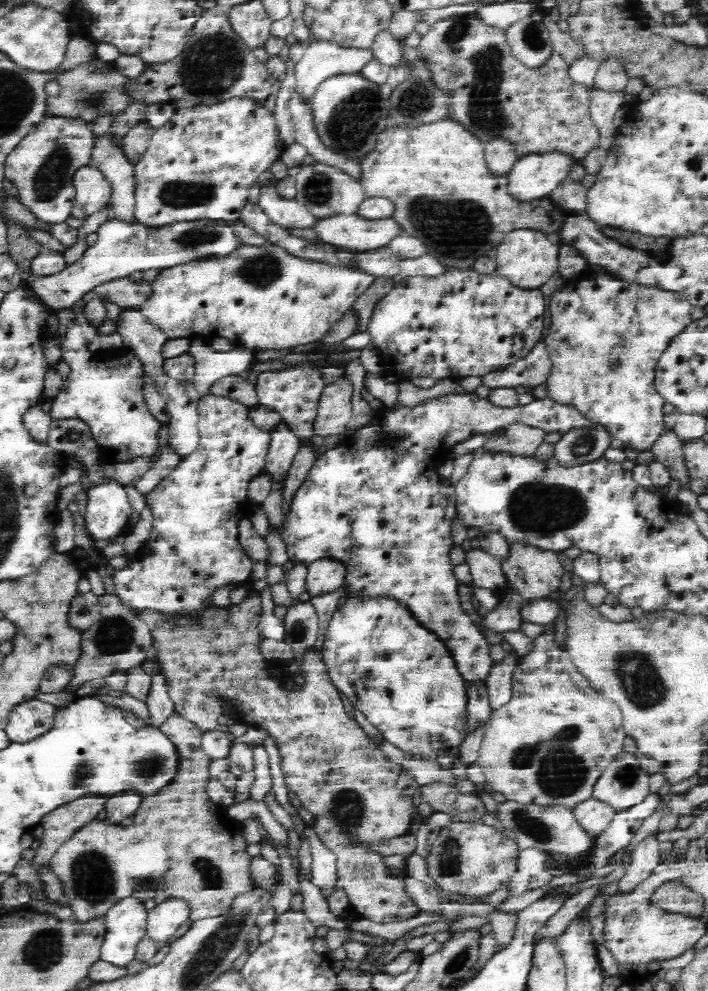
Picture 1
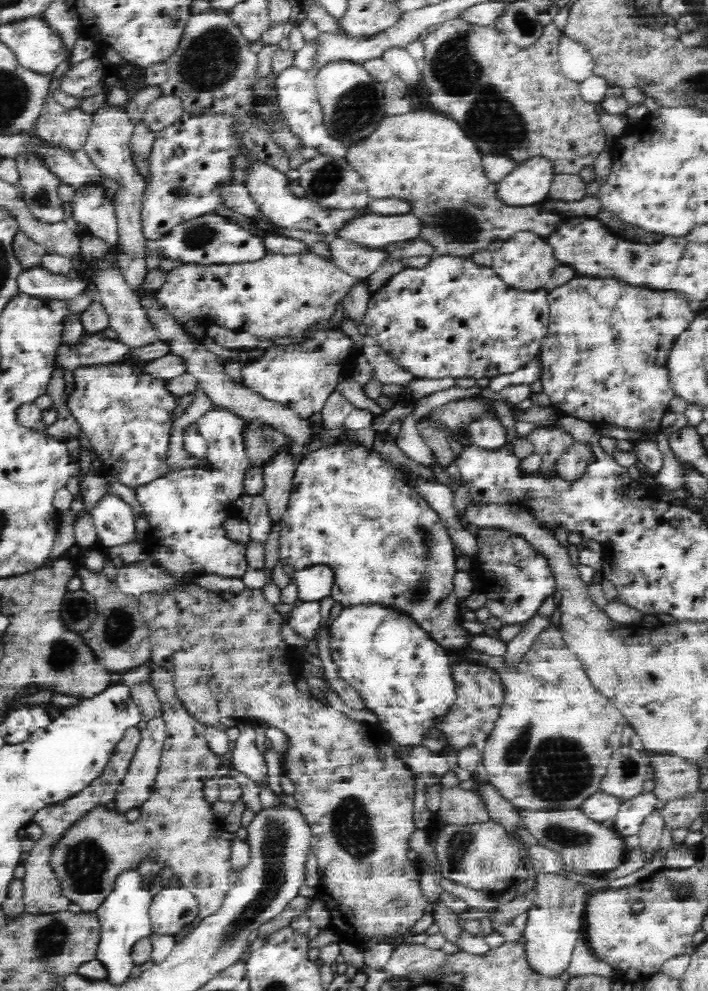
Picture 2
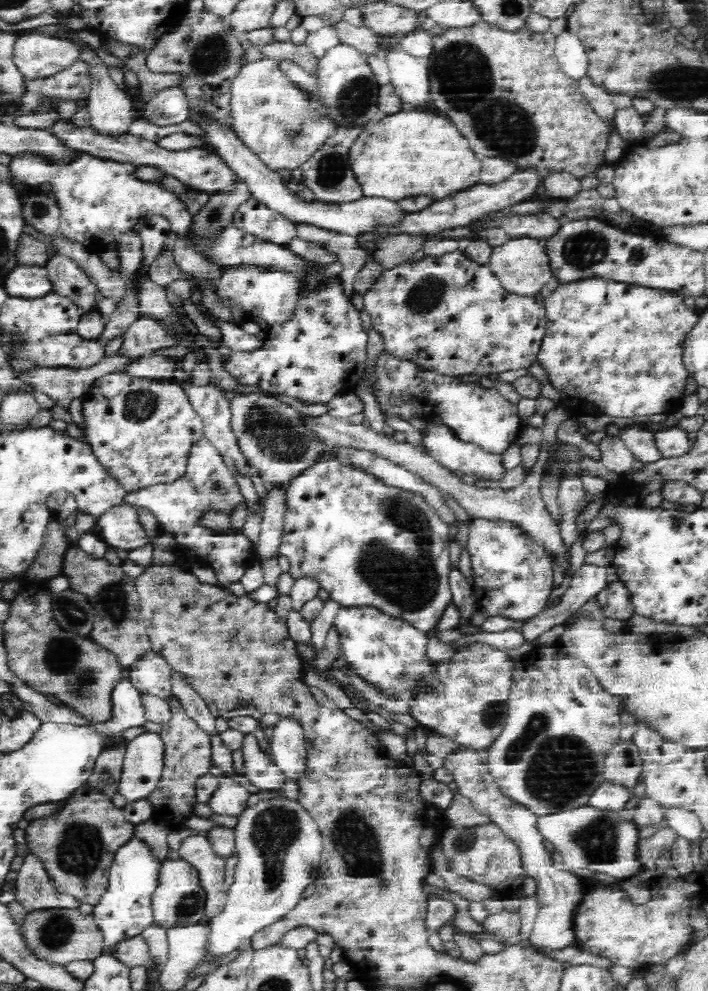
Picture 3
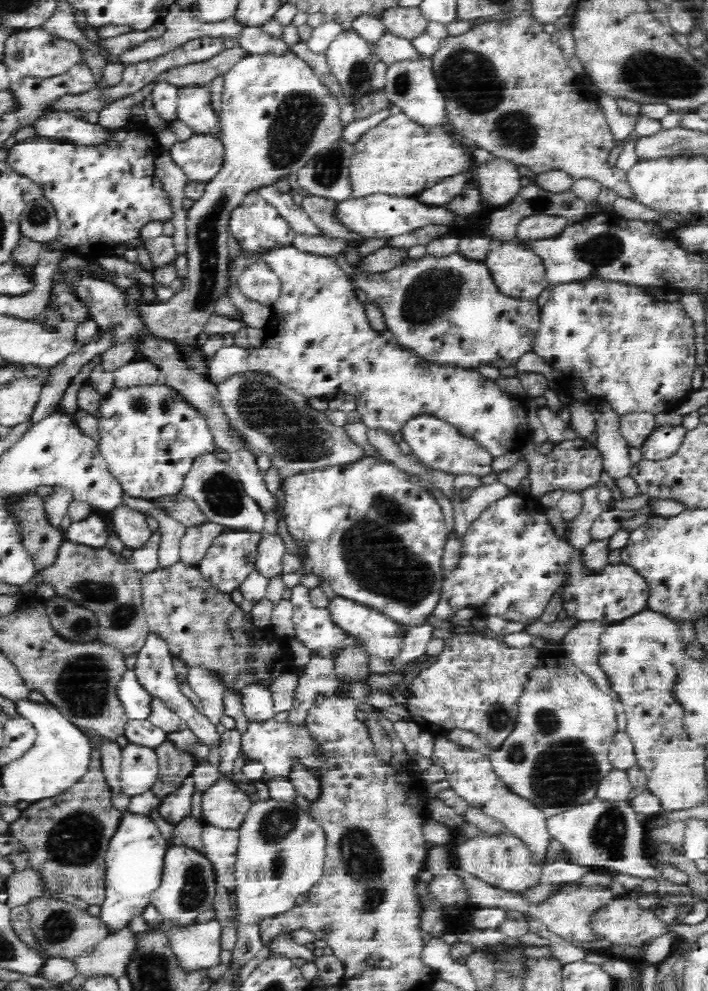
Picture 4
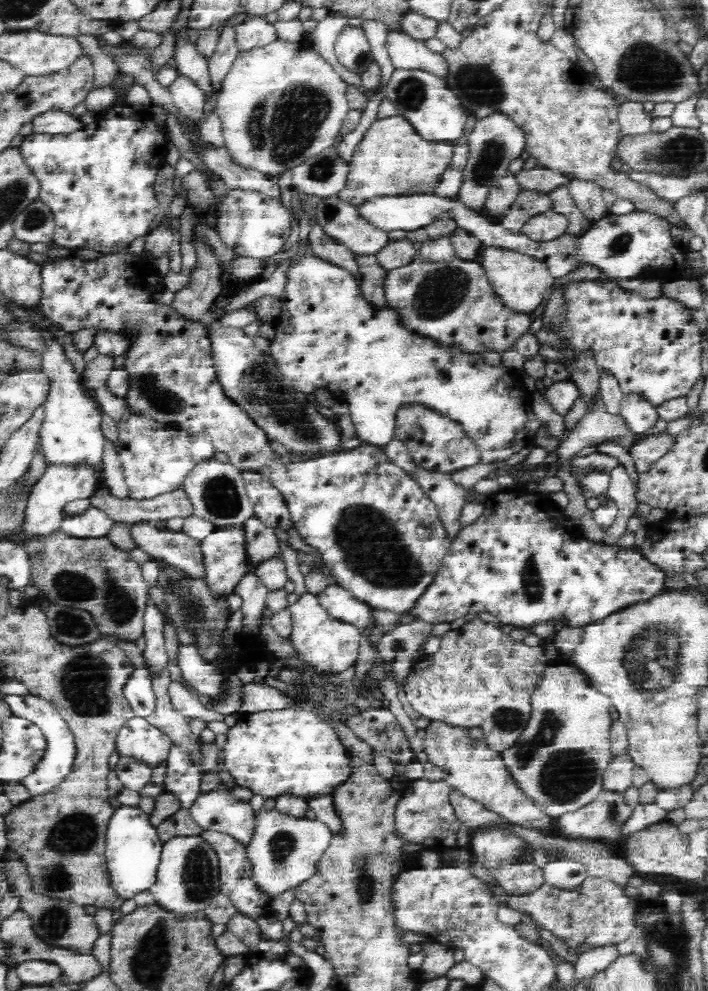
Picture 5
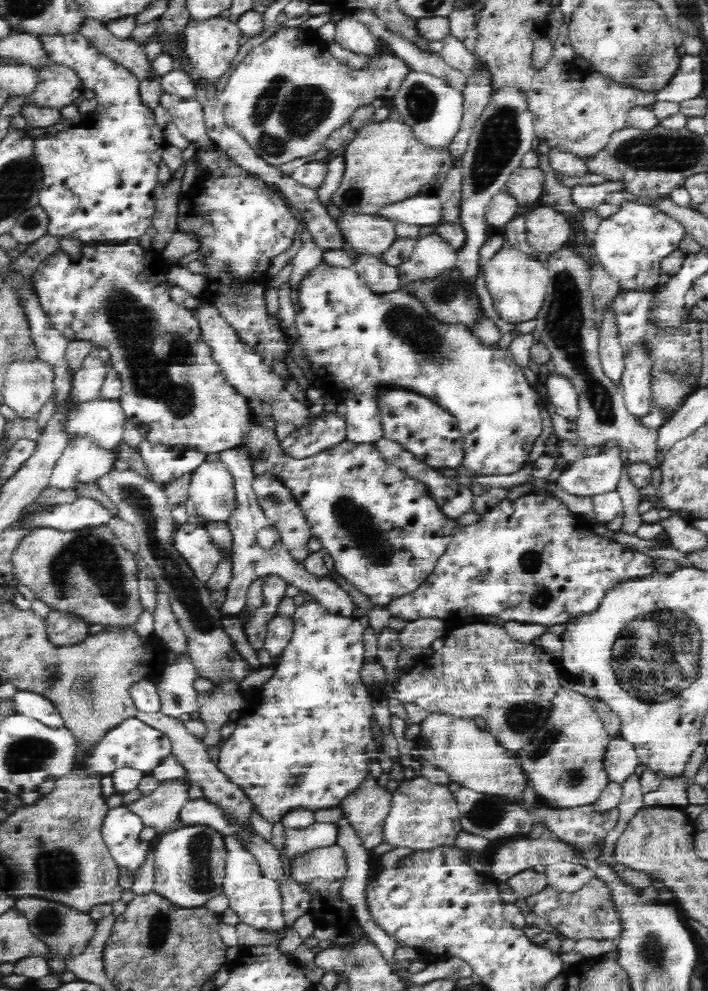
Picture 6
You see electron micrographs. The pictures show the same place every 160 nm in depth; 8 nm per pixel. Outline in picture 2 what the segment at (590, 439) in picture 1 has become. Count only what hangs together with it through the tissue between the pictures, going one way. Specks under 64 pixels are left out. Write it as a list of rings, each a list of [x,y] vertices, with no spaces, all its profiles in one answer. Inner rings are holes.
[[[573,440],[572,444],[556,458],[553,468],[558,476],[565,480],[576,480],[582,478],[581,474],[589,465],[588,462],[594,459],[592,446],[582,440]]]

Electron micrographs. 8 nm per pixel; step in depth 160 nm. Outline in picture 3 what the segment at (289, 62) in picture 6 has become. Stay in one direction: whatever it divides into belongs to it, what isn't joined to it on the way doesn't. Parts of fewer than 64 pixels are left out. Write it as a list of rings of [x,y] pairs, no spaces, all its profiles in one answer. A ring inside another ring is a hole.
[[[269,58],[249,61],[244,65],[243,70],[240,70],[240,74],[232,80],[230,87],[232,87],[230,110],[234,115],[234,134],[274,171],[278,169],[288,169],[294,172],[296,169],[299,170],[312,154],[325,146],[325,141],[336,128],[333,122],[327,119],[327,112],[323,104],[319,102],[317,86],[312,96],[296,90],[279,69],[279,64]],[[238,179],[236,190],[230,194],[210,194],[206,206],[202,206],[196,215],[191,216],[190,229],[198,235],[215,233],[228,223],[233,222],[237,208],[250,199],[250,193],[244,183]],[[139,316],[122,334],[120,354],[131,356],[133,360],[147,356],[151,351],[178,346],[157,322]]]

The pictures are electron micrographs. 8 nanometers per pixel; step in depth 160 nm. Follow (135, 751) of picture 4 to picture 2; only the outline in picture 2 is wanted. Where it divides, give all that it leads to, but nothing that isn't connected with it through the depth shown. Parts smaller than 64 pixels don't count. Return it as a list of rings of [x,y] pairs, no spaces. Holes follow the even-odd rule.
[[[160,710],[154,718],[146,719],[146,722],[146,728],[141,730],[140,744],[138,744],[136,754],[134,754],[134,760],[130,762],[128,772],[122,779],[114,797],[114,808],[118,814],[123,815],[126,814],[128,810],[132,810],[134,808],[139,809],[153,791],[155,776],[157,775],[159,767],[161,750],[164,744],[164,739],[167,735],[162,710]]]

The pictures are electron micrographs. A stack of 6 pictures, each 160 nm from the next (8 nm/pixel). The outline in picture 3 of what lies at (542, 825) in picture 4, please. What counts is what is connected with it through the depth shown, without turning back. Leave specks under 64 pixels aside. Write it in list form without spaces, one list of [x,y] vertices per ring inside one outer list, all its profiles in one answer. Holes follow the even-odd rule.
[[[461,749],[452,756],[446,756],[444,766],[452,772],[458,792],[470,799],[476,811],[486,815],[509,840],[516,844],[520,850],[524,873],[528,877],[534,878],[537,883],[535,894],[536,905],[539,909],[530,936],[527,938],[528,942],[538,950],[552,950],[554,952],[554,950],[568,948],[576,940],[574,932],[575,910],[589,891],[584,876],[570,870],[558,871],[554,868],[551,854],[546,850],[543,844],[544,839],[538,833],[536,814],[532,814],[524,806],[516,804],[511,798],[502,794],[499,786],[493,780],[493,776],[489,773],[487,763],[482,763],[478,759],[475,750]]]

